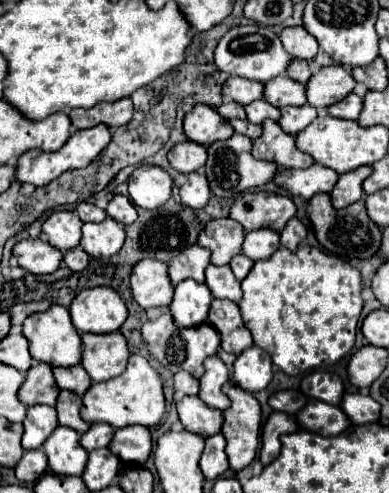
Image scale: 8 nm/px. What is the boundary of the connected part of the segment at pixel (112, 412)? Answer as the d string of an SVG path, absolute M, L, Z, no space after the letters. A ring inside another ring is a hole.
M132 354L128 360L128 368L124 374L110 378L106 382L92 384L88 392L82 398L82 418L86 422L106 422L114 428L124 428L130 424L142 424L142 426L154 426L164 416L166 404L164 404L164 392L162 392L162 380L158 372L150 366L150 362L138 354Z

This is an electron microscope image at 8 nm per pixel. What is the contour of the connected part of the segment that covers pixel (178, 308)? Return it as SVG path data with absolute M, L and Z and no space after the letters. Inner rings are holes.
M184 280L176 286L174 300L170 304L170 312L180 326L198 326L206 322L208 310L212 302L212 292L206 284L198 284L194 280Z

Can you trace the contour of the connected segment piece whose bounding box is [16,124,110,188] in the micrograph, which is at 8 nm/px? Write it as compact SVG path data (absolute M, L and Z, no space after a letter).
M98 124L98 128L90 128L90 130L78 130L56 152L30 150L30 152L22 154L18 158L18 162L16 162L16 180L18 182L30 182L30 184L34 184L38 188L46 186L46 184L50 184L54 178L58 178L64 172L86 168L108 146L108 142L110 142L110 130L104 124Z

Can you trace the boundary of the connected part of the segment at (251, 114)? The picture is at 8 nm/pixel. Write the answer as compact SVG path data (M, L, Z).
M264 98L248 104L248 106L246 106L246 114L248 114L248 120L254 122L254 124L262 124L262 122L268 120L268 118L280 120L280 110L274 108L274 106L272 106L270 102L266 102Z

